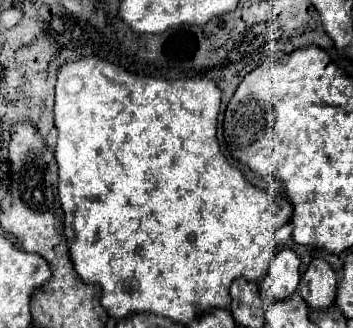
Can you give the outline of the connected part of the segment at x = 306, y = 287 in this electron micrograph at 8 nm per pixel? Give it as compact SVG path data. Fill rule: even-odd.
M312 260L302 274L298 292L312 310L326 310L336 298L336 274L326 260Z

